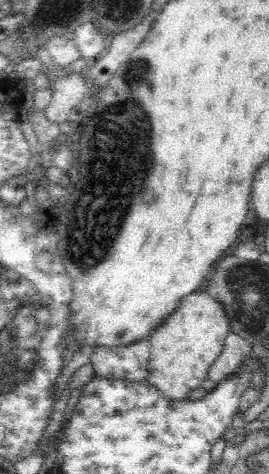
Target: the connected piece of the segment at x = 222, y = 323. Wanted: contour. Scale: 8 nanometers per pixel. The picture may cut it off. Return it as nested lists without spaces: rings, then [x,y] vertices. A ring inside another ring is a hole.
[[[195,289],[185,295],[150,333],[146,380],[170,400],[186,399],[188,391],[200,387],[207,377],[209,366],[223,351],[226,335],[230,331],[229,322],[223,305],[207,293],[197,295]]]

